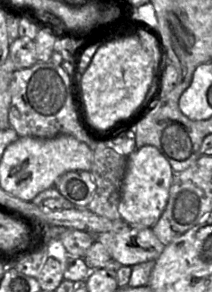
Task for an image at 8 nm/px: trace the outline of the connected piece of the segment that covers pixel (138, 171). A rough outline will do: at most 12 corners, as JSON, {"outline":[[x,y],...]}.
{"outline":[[151,145],[126,158],[118,204],[132,228],[152,228],[175,173]]}

